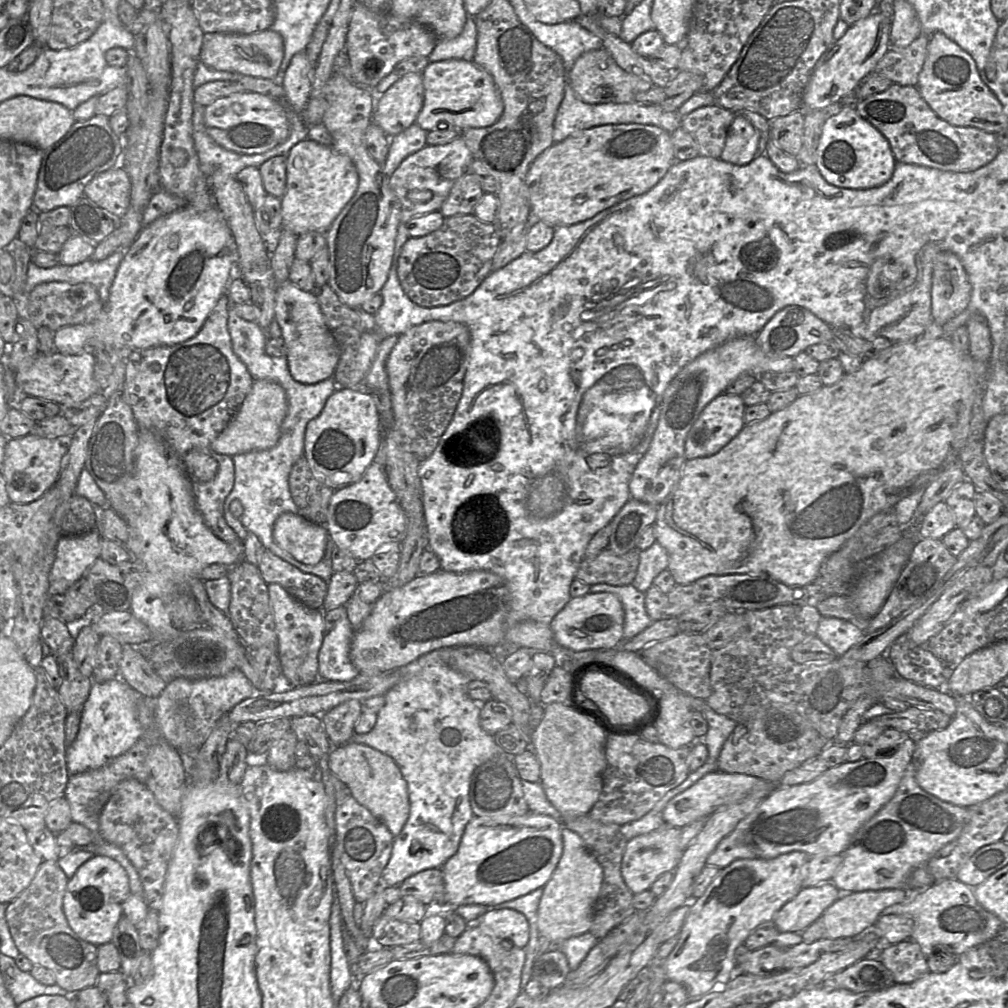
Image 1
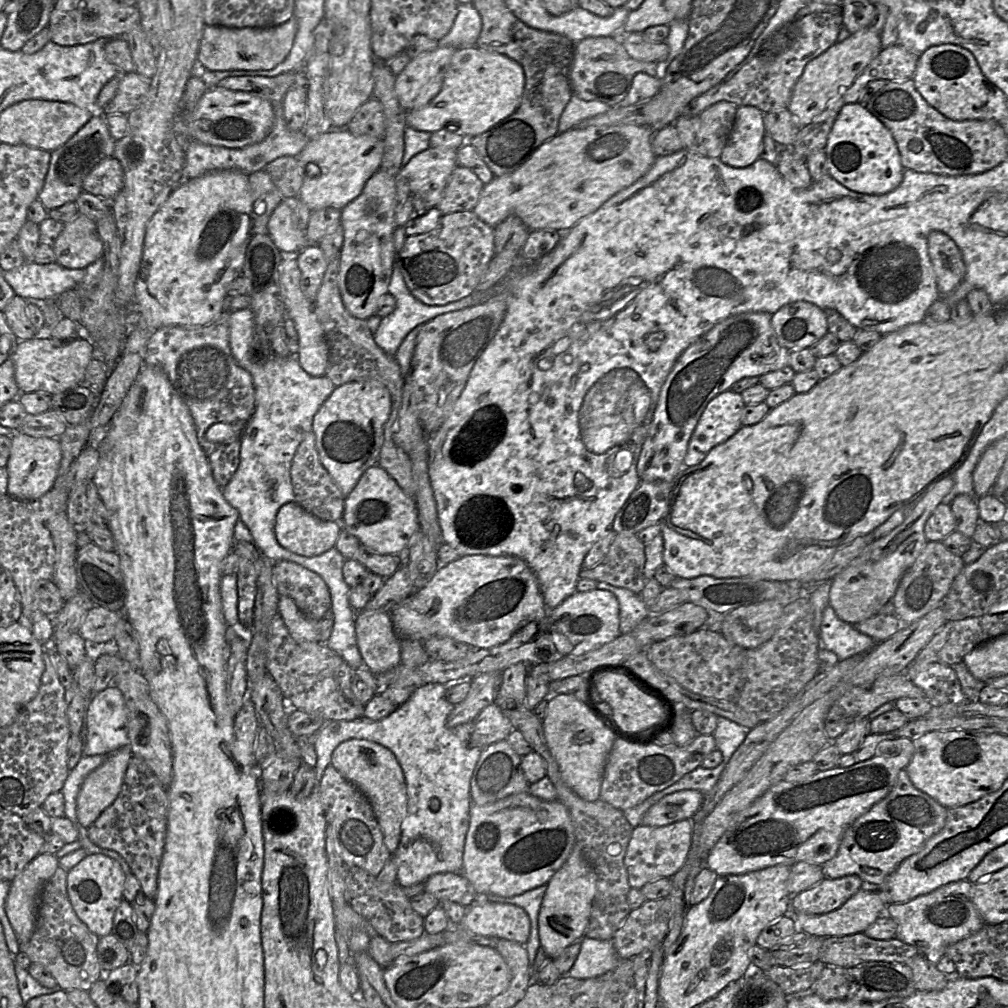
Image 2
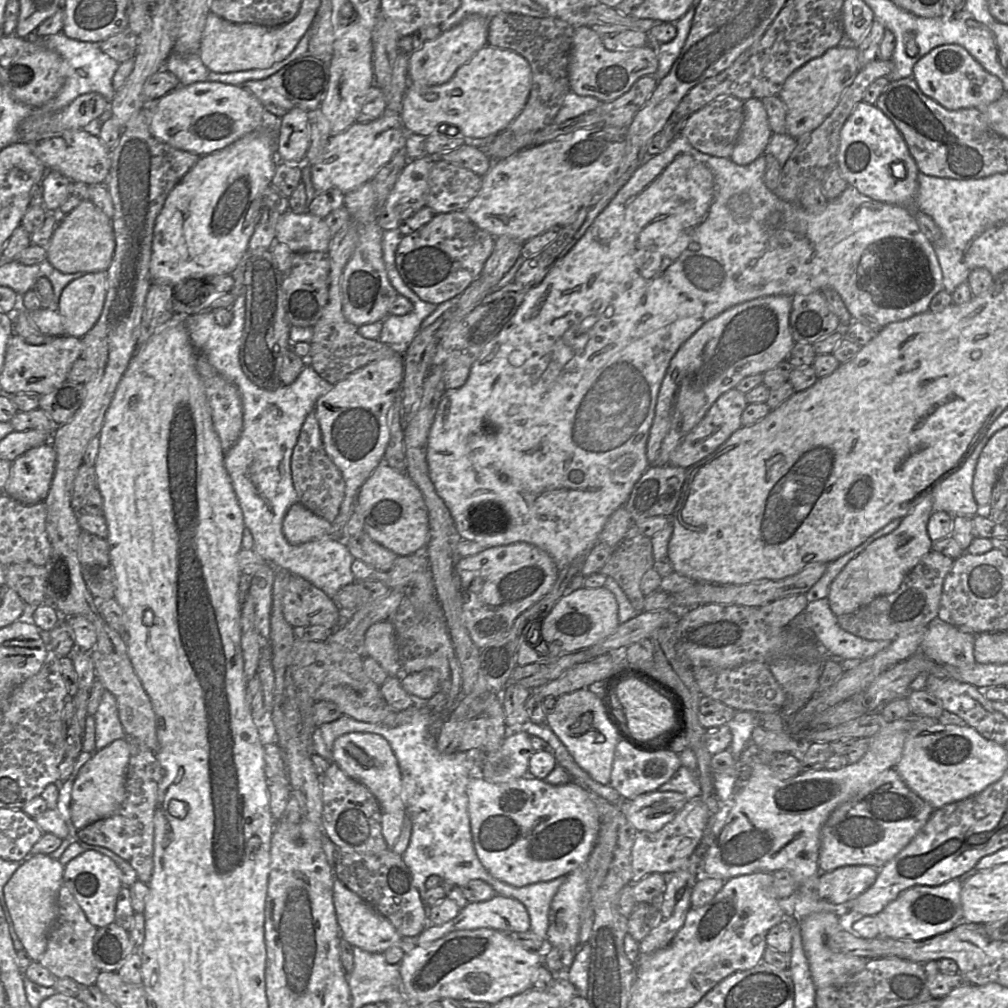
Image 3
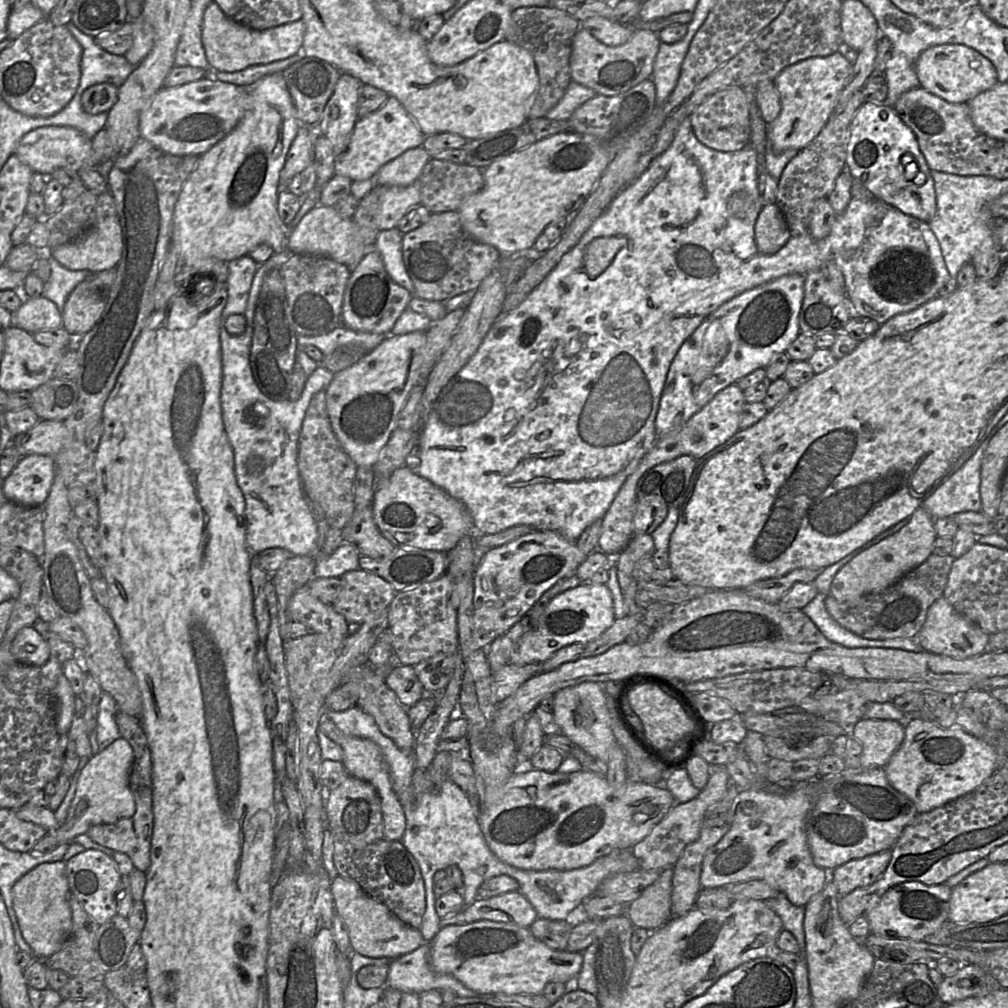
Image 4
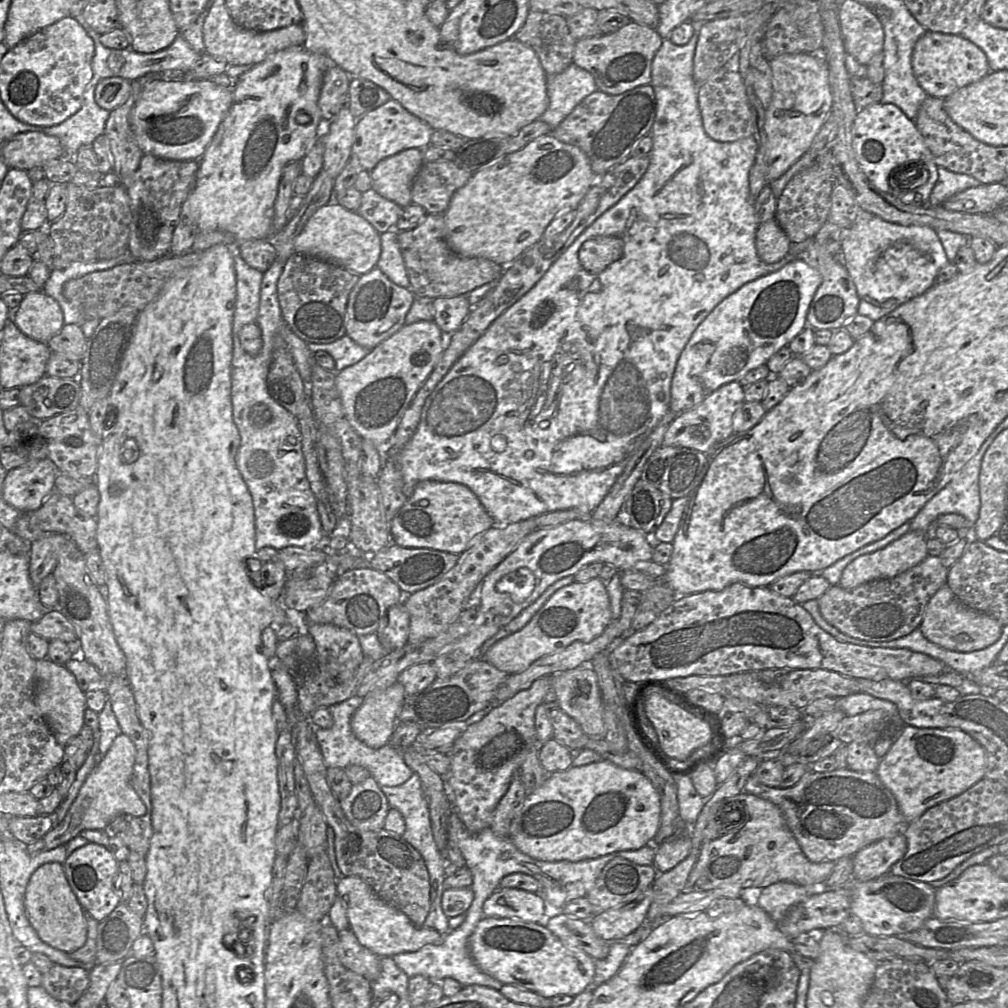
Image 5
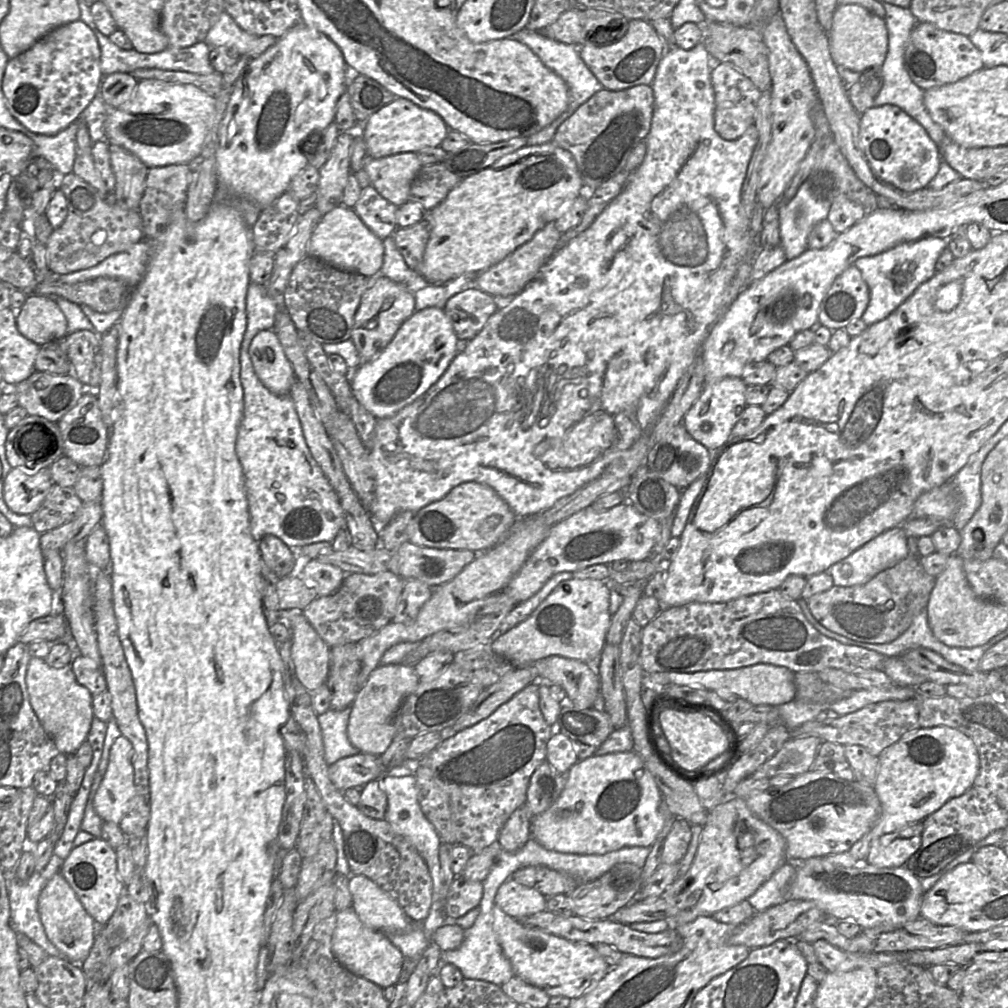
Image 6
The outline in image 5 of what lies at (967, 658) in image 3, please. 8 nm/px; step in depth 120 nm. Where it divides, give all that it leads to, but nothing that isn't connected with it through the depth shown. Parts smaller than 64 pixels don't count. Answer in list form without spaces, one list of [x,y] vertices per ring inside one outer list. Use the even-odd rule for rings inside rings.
[[[946,583],[929,600],[918,628],[930,642],[956,652],[973,652],[987,648],[1002,633],[1002,626],[995,618],[963,605]]]

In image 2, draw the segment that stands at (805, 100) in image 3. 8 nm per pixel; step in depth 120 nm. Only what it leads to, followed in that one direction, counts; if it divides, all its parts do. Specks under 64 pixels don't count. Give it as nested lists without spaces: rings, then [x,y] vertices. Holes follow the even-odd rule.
[[[866,27],[850,34],[844,41],[833,44],[809,61],[793,88],[788,105],[788,110],[794,115],[798,125],[800,127],[809,125],[832,101],[840,97],[881,49],[880,34]]]

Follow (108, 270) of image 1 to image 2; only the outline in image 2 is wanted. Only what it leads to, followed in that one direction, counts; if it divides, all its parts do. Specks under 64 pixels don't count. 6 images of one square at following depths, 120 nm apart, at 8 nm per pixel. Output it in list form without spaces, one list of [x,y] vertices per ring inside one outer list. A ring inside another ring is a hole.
[[[33,261],[24,262],[10,271],[2,271],[16,295],[37,303],[54,301],[63,292],[76,288],[85,273],[85,269],[68,269],[57,262],[37,264]]]

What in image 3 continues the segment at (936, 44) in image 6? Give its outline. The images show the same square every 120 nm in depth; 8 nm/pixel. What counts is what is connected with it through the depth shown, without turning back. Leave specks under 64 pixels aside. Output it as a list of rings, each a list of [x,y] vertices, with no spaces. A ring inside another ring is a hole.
[[[944,44],[933,48],[913,67],[912,78],[919,89],[948,110],[983,109],[1005,93],[1002,81],[985,70],[961,45]]]

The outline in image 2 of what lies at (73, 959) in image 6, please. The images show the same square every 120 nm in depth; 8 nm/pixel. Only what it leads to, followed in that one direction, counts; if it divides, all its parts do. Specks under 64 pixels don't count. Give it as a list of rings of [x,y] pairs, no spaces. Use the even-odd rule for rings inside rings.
[[[43,851],[11,881],[5,910],[19,944],[30,940],[36,924],[39,894],[58,866],[56,855]]]

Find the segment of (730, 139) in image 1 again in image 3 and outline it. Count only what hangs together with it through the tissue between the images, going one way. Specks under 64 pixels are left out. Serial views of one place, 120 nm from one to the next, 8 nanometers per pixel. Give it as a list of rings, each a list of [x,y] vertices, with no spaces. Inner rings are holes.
[[[760,99],[744,101],[744,119],[735,147],[730,156],[738,165],[748,165],[765,154],[772,135],[766,109]]]

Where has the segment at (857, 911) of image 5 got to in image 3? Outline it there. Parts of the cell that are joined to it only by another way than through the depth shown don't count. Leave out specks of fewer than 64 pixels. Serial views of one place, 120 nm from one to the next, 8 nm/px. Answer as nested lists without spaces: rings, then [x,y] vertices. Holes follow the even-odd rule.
[[[956,878],[939,886],[916,885],[902,891],[876,915],[880,930],[878,937],[921,941],[951,930],[963,922],[961,889],[962,881]]]

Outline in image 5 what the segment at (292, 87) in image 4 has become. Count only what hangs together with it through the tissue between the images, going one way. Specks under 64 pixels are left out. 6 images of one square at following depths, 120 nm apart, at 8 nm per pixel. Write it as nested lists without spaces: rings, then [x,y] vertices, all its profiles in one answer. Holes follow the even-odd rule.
[[[336,65],[330,66],[324,73],[318,99],[323,119],[331,121],[343,106],[348,105],[350,75]]]

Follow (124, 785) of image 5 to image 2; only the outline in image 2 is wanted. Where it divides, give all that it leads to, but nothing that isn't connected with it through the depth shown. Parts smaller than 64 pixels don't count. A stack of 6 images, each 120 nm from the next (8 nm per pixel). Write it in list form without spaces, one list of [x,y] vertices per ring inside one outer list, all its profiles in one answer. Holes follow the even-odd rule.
[[[129,745],[103,755],[107,756],[106,760],[86,777],[77,796],[76,810],[78,821],[87,828],[96,821],[100,814],[119,795],[128,764],[133,756]]]

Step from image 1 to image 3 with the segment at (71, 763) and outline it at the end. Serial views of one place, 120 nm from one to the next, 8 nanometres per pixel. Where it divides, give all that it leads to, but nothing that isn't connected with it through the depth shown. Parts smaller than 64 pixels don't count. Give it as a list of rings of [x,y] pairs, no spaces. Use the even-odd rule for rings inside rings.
[[[105,690],[95,718],[95,748],[99,751],[113,741],[124,739],[126,733],[119,719],[118,706],[115,696]]]

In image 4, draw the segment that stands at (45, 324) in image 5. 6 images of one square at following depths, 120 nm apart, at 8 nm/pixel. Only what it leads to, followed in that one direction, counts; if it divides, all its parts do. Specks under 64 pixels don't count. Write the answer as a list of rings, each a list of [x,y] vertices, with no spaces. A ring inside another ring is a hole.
[[[42,295],[24,298],[20,307],[11,313],[13,313],[13,325],[31,334],[62,326],[62,316],[57,306]]]

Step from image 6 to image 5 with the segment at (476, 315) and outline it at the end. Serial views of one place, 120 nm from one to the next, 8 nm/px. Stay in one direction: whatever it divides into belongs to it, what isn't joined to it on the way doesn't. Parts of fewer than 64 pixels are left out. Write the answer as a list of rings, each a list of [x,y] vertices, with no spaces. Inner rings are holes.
[[[466,295],[433,299],[433,321],[446,336],[458,331],[470,314],[472,306]]]

